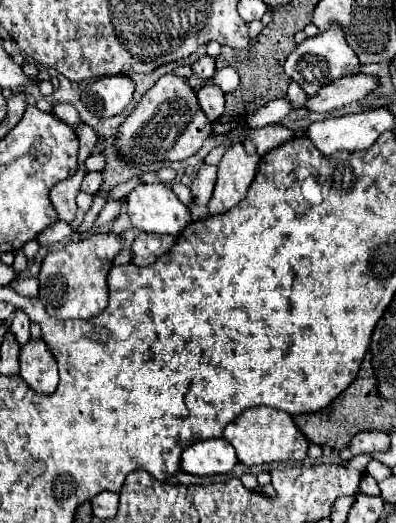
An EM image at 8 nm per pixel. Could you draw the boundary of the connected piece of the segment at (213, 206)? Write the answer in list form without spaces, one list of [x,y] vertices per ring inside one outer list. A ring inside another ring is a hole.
[[[235,142],[225,150],[217,166],[217,184],[209,202],[211,214],[223,214],[243,200],[255,178],[257,164],[259,156],[247,154],[243,142]]]

